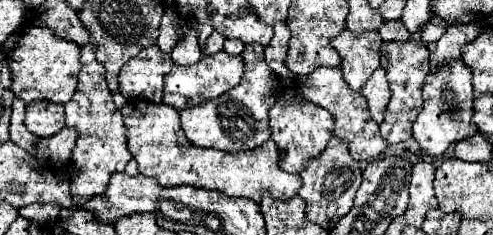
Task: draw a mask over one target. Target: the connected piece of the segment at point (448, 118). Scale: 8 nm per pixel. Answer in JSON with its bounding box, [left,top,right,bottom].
[413,60,477,156]

